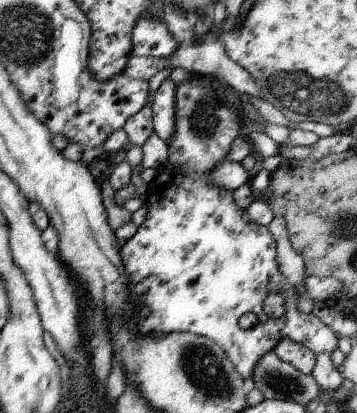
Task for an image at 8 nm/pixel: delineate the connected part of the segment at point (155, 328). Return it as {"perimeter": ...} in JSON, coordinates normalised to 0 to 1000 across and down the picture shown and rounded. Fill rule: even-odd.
{"perimeter":[[[529,179],[529,189],[490,213],[490,281],[485,324],[468,344],[468,392],[434,407],[434,431],[412,446],[401,489],[412,523],[373,576],[339,591],[339,625],[361,668],[361,731],[401,741],[401,751],[389,751],[401,765],[384,765],[384,775],[401,780],[389,809],[445,818],[485,804],[535,804],[546,814],[597,823],[625,847],[647,886],[658,886],[658,901],[681,920],[709,925],[709,891],[720,886],[725,867],[765,852],[787,823],[849,833],[888,862],[899,852],[927,857],[927,847],[950,833],[950,818],[871,755],[843,760],[832,751],[832,702],[804,688],[776,649],[770,581],[748,547],[714,542],[697,533],[686,504],[658,499],[653,460],[619,460],[585,446],[580,421],[602,407],[602,397],[630,392],[630,373],[669,320],[664,281],[613,247],[619,237],[597,237],[597,213],[563,179]],[[759,702],[793,707],[798,722],[798,755],[782,770],[754,770],[737,755],[737,726]],[[681,760],[714,760],[720,785],[697,799],[669,794],[669,770]]]}

